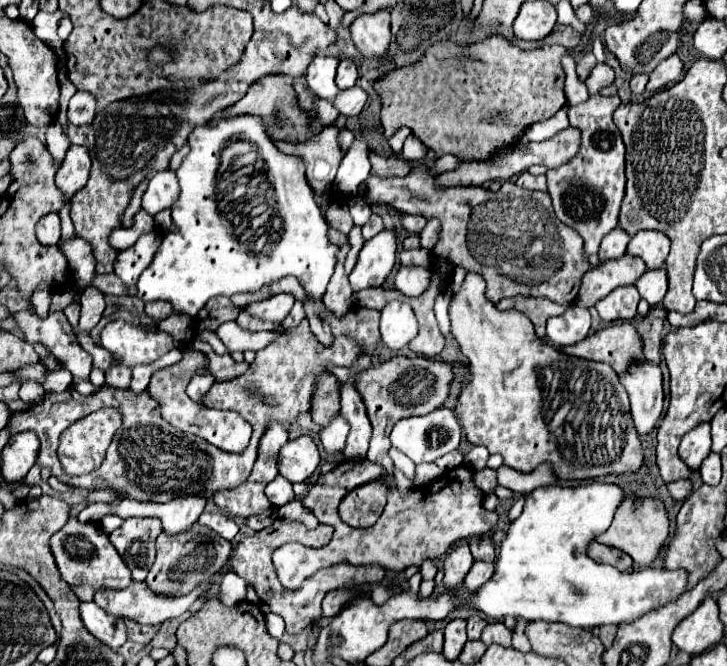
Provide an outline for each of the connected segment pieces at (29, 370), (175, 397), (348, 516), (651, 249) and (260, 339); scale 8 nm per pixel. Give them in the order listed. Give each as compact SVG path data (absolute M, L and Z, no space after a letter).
M37 363L37 365L29 365L29 367L23 367L17 371L19 375L19 381L25 381L25 379L33 379L33 381L43 381L47 377L49 369L45 367L45 363Z
M183 349L183 357L179 363L163 367L159 371L155 371L151 375L147 393L151 393L151 397L155 397L155 401L159 401L159 409L165 421L169 421L171 425L175 425L177 429L185 431L185 433L193 433L199 435L203 439L207 439L209 443L217 445L223 451L233 451L239 453L249 445L251 439L251 425L247 425L247 421L243 421L243 417L239 417L239 413L235 411L221 411L221 409L209 409L201 403L195 403L187 397L185 389L189 385L189 379L195 375L197 369L207 365L207 355L195 349Z
M375 479L355 487L339 505L339 517L351 527L371 527L385 509L391 487L385 479Z
M639 231L631 237L627 245L627 253L633 257L641 257L647 269L661 269L663 261L669 253L669 241L665 233L659 231Z
M223 323L219 327L219 331L215 331L217 337L225 343L225 347L233 353L233 351L259 351L264 349L270 343L270 336L268 334L265 339L265 333L251 333L251 331L245 331L241 329L237 323Z

